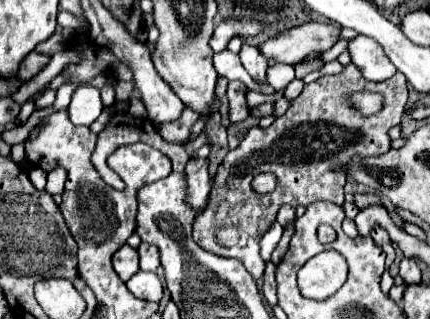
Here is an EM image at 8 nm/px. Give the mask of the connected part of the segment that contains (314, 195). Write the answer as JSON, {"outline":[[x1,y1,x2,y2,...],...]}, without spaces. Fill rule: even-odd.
{"outline":[[349,62,343,72,335,76,321,76,319,80,307,84,303,92,291,102,289,110,275,118,275,122,265,130,253,126,241,144,235,150,229,150,225,160,217,168,217,184,213,184,209,204,193,222,193,240,207,252,213,252,223,258,237,258,243,262,247,272,259,280,265,270,265,262,259,254,259,240,265,234,265,228,275,220,275,214,281,204,303,204,309,206,317,200,327,200,333,204,343,204,343,186,347,182,341,176,341,166,351,162,355,154,361,158,381,156,391,148,389,128,401,122,407,104,407,80,397,72,393,78,383,82,371,82,363,78,359,68],[353,92,377,92,383,94,383,110,375,116,361,116,355,108,351,108,349,98],[259,172,277,174,279,182,271,194,259,196,251,190,251,180],[233,210,241,216,241,220,249,220,249,228,245,222,233,222],[223,224,233,224,239,230,237,246,221,246,217,242,217,230]]}

